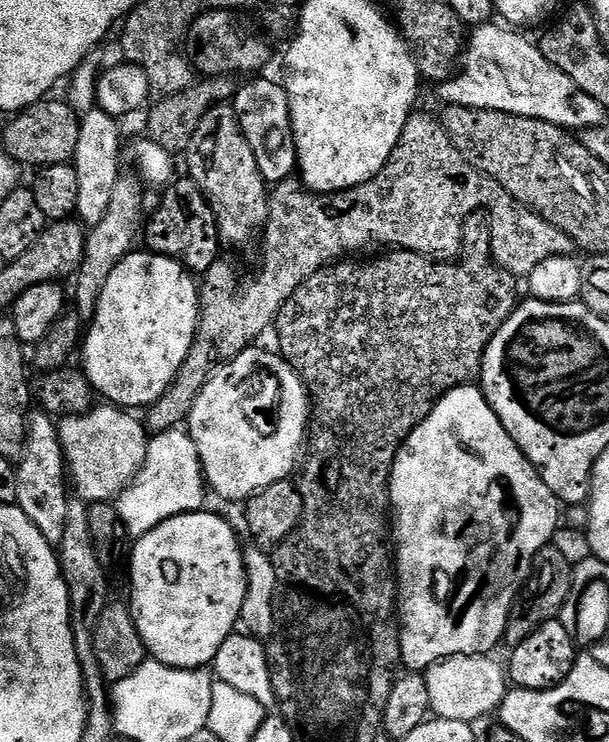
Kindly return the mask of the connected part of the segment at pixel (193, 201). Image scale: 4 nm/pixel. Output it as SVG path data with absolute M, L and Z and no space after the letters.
M179 180L167 189L169 192L165 194L160 209L153 214L152 221L147 221L147 247L153 252L161 252L163 256L175 256L185 265L193 266L199 262L200 256L204 262L208 262L217 255L216 247L220 240L222 244L222 232L216 229L218 216L204 188L197 181L195 184L192 180Z

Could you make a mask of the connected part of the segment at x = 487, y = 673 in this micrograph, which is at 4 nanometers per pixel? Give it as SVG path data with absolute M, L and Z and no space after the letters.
M489 653L474 655L452 655L425 671L431 713L442 720L466 721L475 723L476 719L492 712L495 713L508 693L508 674L501 664Z

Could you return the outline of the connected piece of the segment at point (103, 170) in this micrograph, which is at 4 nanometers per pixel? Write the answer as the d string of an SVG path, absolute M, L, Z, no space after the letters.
M93 108L81 119L79 144L74 157L75 166L79 170L79 196L76 212L79 219L90 228L102 221L116 195L116 186L122 176L120 174L122 132L119 124L121 123L117 117L99 108Z

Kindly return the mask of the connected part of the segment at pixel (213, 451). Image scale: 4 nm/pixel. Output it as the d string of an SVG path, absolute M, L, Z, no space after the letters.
M253 346L245 352L237 352L229 363L213 372L195 399L186 421L187 431L200 451L207 487L228 500L247 501L266 486L289 479L293 475L291 472L297 471L306 448L301 437L305 416L311 408L310 390L301 373L293 365L292 369L283 355L260 347Z

